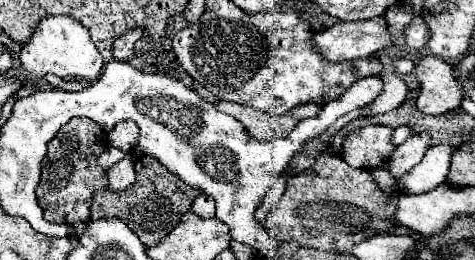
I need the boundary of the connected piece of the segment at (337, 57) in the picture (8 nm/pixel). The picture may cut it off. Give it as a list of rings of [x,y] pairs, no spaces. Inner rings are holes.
[[[380,16],[380,18],[356,22],[339,20],[331,28],[312,34],[312,44],[320,50],[320,54],[328,62],[344,62],[344,60],[366,58],[366,56],[370,56],[370,54],[386,48],[386,46],[392,46],[392,40],[390,40],[390,36],[386,32],[386,20],[384,20],[384,16]]]

